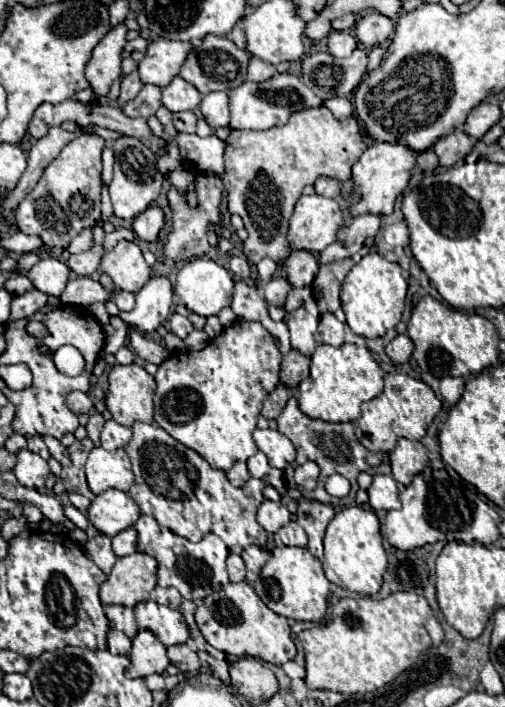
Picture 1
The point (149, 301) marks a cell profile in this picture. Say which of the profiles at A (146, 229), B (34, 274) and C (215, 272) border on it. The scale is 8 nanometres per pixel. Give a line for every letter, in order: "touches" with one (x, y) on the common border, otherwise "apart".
A: apart
B: apart
C: touches (173, 291)

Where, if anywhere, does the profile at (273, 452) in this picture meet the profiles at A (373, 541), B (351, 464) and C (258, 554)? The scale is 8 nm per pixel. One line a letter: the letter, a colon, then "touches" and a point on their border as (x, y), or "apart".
A: apart
B: touches (291, 442)
C: apart

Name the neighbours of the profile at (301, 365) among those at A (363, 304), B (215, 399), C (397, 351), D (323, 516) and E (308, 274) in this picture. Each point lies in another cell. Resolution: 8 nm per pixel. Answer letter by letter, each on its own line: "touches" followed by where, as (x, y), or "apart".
A: apart
B: touches (279, 369)
C: apart
D: apart
E: apart

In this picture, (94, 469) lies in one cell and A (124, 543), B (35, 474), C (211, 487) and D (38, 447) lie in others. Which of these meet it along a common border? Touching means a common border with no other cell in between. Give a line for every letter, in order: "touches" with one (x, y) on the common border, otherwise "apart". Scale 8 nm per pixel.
A: apart
B: apart
C: touches (131, 469)
D: apart

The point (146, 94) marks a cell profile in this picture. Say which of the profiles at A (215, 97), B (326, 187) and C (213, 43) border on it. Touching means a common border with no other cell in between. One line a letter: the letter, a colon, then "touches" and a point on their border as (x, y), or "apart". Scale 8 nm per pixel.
A: apart
B: apart
C: apart

